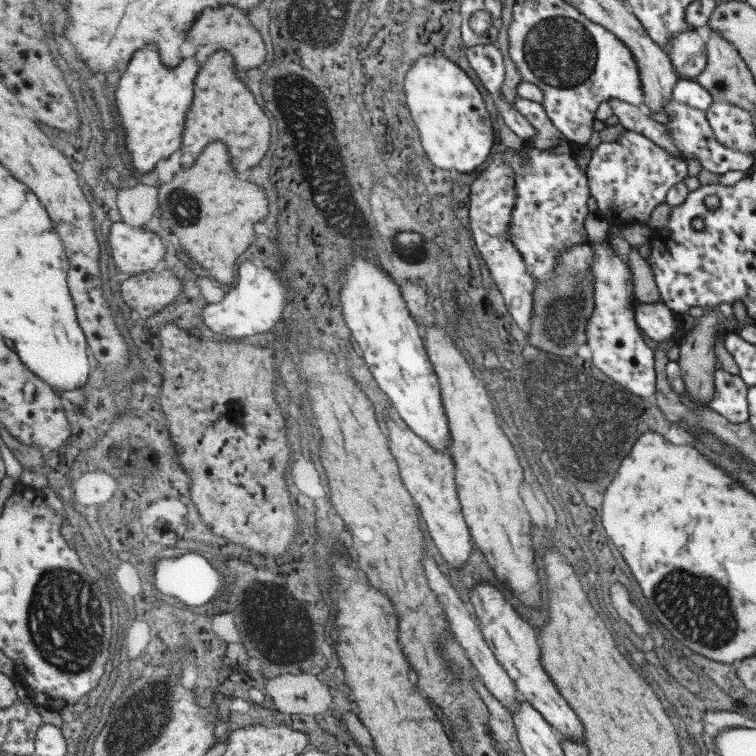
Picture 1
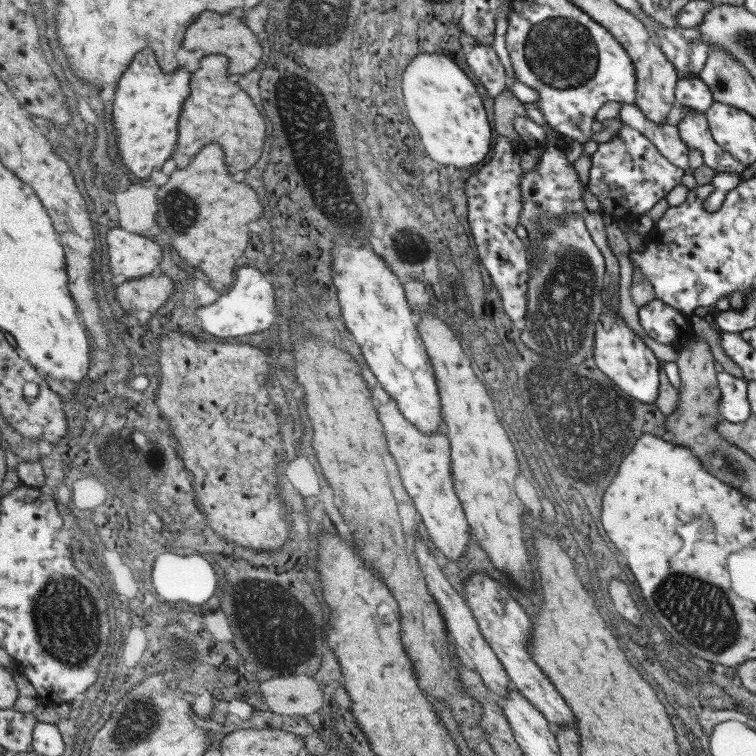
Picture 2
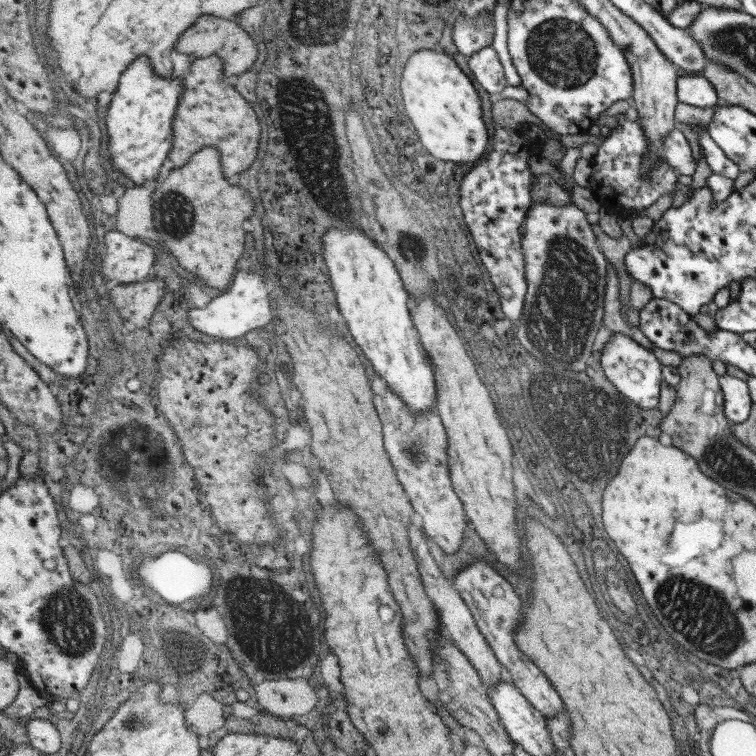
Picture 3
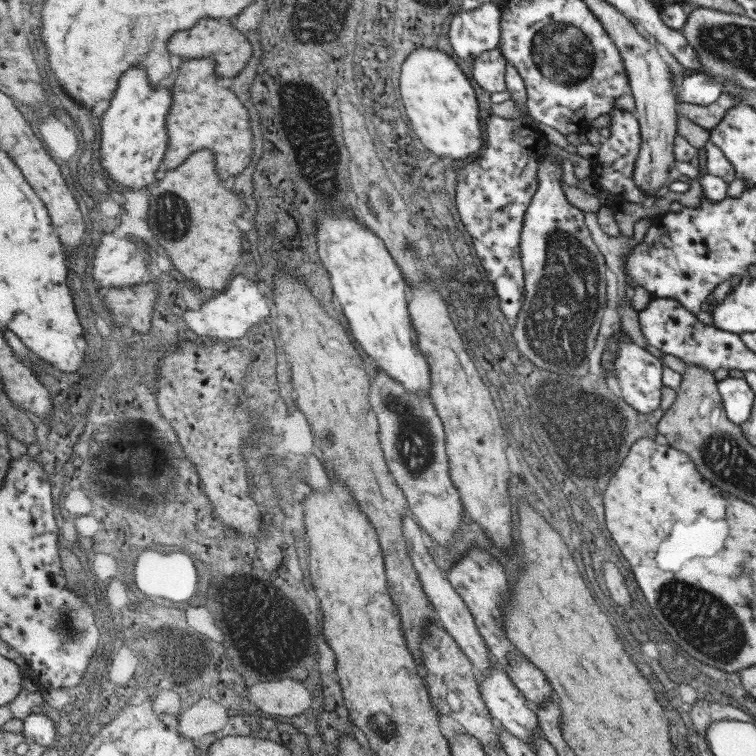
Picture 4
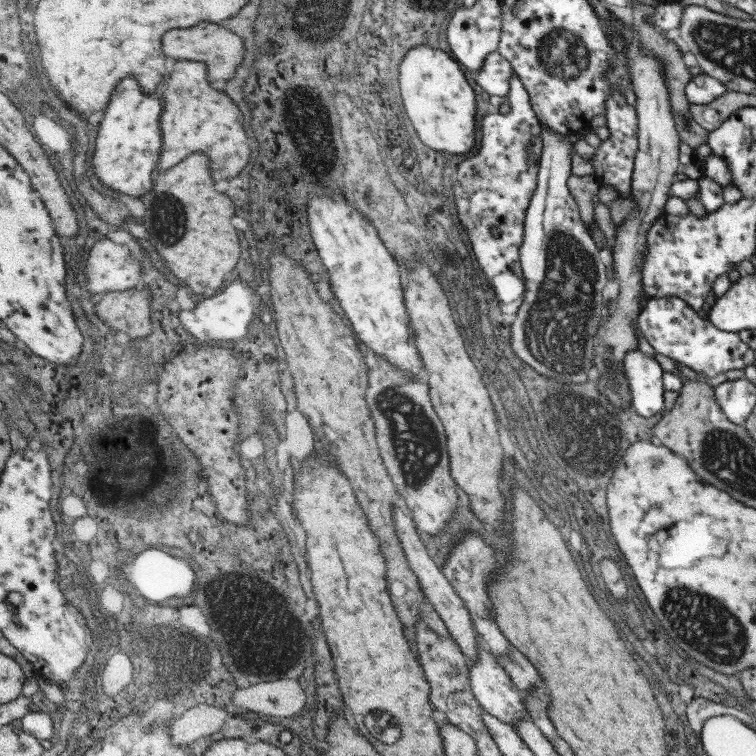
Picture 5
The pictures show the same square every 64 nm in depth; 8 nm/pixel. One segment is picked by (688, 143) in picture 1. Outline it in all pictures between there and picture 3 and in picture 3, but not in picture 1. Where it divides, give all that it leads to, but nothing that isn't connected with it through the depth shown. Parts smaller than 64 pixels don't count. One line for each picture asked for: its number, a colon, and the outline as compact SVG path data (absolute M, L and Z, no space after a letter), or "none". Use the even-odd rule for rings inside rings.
2: M689 110L675 128L681 134L681 140L687 144L689 152L695 150L695 154L701 156L703 164L715 174L741 174L747 168L747 164L735 160L713 140L705 112Z
3: M689 126L695 134L699 134L699 142L701 142L701 148L703 148L703 158L707 160L707 166L713 174L719 174L719 176L725 176L725 178L731 178L735 180L737 174L741 172L739 166L735 162L731 162L725 152L711 140L711 136L707 134L707 128L703 126Z

